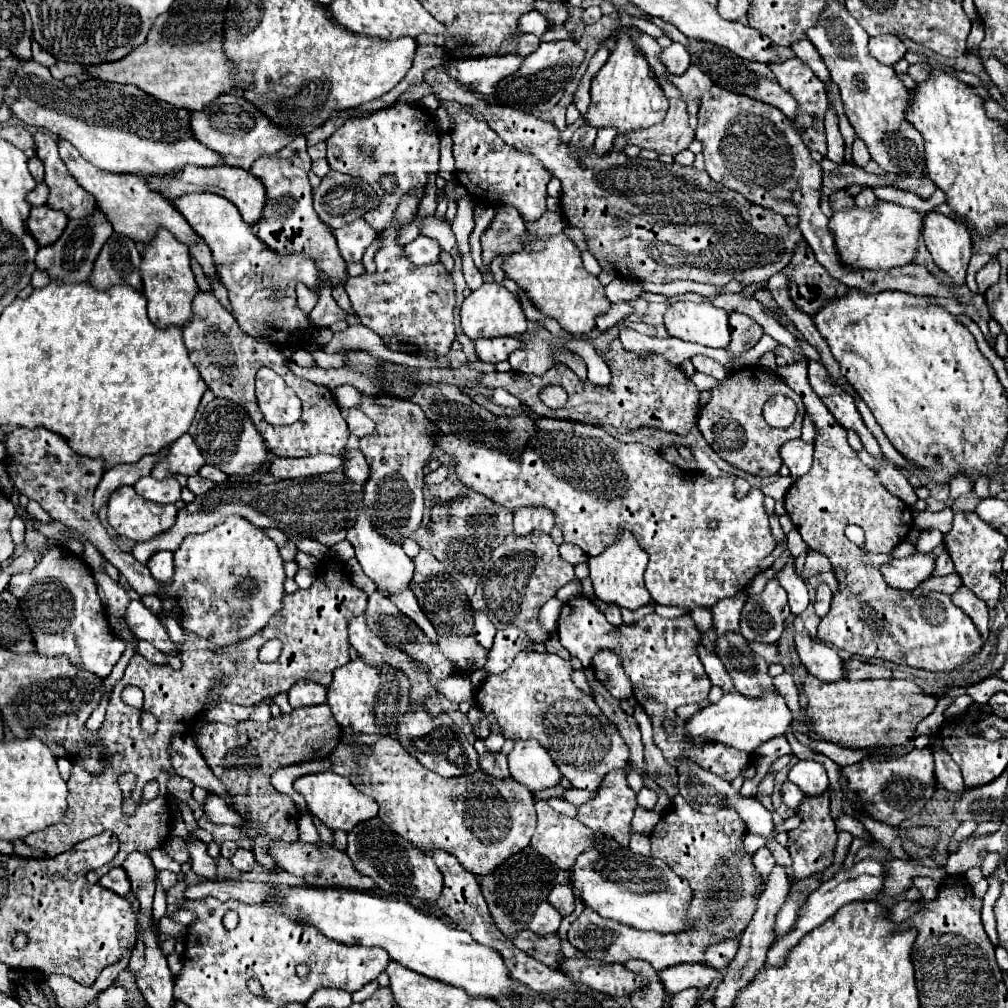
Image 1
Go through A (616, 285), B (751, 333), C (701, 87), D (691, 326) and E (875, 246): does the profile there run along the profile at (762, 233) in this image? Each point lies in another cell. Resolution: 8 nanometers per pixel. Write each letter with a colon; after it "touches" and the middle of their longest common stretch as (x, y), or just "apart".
A: touches (627, 278)
B: apart
C: touches (742, 195)
D: apart
E: apart

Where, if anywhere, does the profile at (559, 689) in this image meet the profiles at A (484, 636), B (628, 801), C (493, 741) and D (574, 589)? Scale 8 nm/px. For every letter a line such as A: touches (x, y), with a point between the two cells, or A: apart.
A: apart
B: touches (608, 773)
C: touches (498, 725)
D: apart

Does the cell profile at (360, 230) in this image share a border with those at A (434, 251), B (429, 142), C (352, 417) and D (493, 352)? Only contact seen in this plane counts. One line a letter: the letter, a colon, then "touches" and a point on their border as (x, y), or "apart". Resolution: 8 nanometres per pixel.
A: apart
B: touches (369, 225)
C: apart
D: apart

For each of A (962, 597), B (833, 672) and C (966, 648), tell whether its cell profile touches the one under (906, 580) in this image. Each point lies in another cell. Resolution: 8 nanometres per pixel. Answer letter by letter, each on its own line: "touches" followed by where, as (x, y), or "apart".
A: apart
B: apart
C: touches (886, 579)

